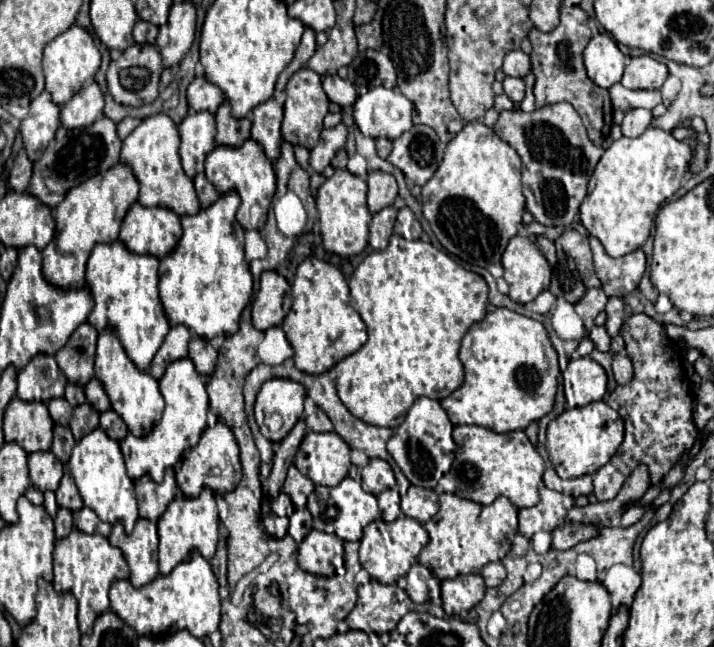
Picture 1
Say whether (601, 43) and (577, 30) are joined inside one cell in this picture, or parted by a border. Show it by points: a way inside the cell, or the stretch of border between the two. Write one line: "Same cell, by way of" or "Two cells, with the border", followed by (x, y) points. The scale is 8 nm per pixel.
Two cells, with the border (594, 32), (586, 49), (583, 51), (583, 63), (586, 67), (588, 78), (594, 84), (600, 86), (600, 88), (609, 89)

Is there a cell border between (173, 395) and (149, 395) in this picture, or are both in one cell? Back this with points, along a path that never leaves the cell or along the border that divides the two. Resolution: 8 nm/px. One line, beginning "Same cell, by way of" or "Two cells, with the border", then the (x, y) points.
Two cells, with the border (134, 434), (141, 437), (145, 436), (145, 433), (148, 433), (161, 418), (165, 402), (160, 392), (159, 381)

